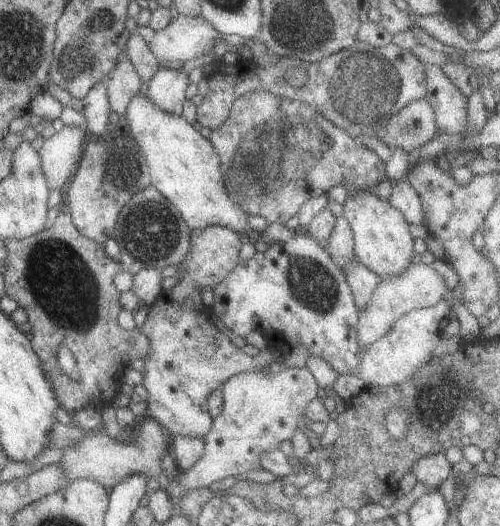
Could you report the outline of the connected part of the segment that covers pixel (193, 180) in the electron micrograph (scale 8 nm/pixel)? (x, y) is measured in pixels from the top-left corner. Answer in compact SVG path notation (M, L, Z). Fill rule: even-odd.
M137 93L125 107L123 129L127 129L129 137L137 143L141 155L145 157L151 187L155 187L181 215L185 225L195 229L205 229L209 225L229 227L241 235L245 235L247 217L241 207L237 207L225 189L221 163L211 147L209 139L199 135L199 127L189 125L181 115L167 113L151 103L147 95Z

